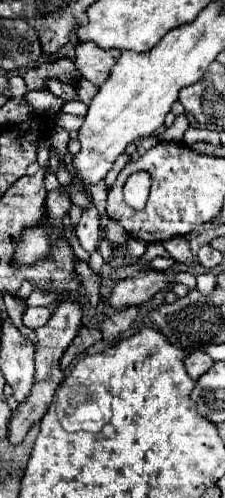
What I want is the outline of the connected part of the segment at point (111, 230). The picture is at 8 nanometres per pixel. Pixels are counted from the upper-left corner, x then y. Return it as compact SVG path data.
M108 217L108 225L106 225L106 229L104 229L104 235L106 235L106 239L110 239L114 245L122 245L122 243L128 239L128 235L126 235L124 229L120 227L120 223L114 221L112 217Z

